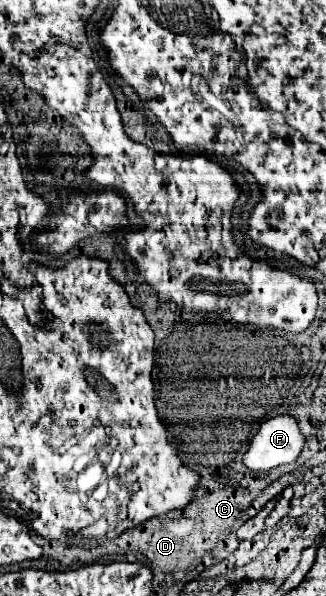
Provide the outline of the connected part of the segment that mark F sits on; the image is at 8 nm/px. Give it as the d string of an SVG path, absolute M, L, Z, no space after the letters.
M288 414L268 418L254 434L244 454L244 464L254 472L268 472L276 466L294 462L302 448L306 436L300 432L298 420Z

